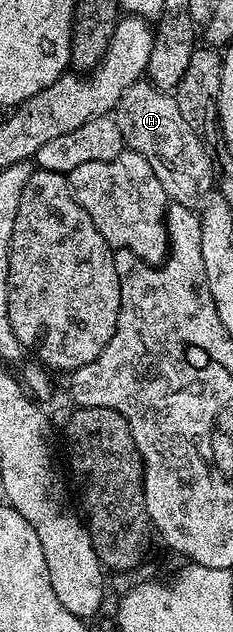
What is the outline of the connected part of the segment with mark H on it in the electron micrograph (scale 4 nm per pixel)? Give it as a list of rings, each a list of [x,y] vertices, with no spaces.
[[[146,78],[139,80],[121,94],[113,117],[120,127],[124,145],[148,160],[174,203],[195,208],[212,195],[213,169],[207,147],[200,142],[198,134],[188,126],[185,118],[181,118],[181,106],[177,106],[170,91],[154,88]]]

